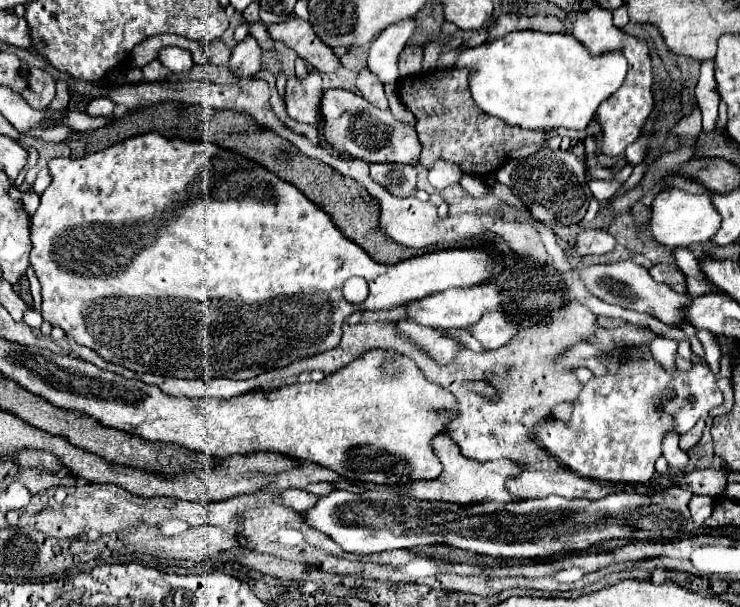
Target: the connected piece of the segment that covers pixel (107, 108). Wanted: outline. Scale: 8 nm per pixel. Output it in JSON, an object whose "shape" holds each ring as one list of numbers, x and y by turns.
{"shape":[[101,97,101,99,93,99,87,107,87,115,89,117,113,117,113,111,115,111,115,103,107,97]]}

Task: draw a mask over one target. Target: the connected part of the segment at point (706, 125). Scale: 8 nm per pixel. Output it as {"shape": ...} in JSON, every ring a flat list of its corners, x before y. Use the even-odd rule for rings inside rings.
{"shape":[[713,60,702,62,699,83,694,89,698,107,702,111,702,126,705,131,715,131,717,129,720,96,717,89,715,89,714,67]]}

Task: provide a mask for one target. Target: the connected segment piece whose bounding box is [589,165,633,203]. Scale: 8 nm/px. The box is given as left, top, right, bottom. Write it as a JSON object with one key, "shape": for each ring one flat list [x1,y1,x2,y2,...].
{"shape":[[627,165,627,167,623,167,617,175,615,175,615,179,613,181,589,181,589,189,591,189,591,193,593,193,593,197,597,199,597,201,609,201,619,189,621,189,621,185,629,179,629,175,631,175,631,167]]}

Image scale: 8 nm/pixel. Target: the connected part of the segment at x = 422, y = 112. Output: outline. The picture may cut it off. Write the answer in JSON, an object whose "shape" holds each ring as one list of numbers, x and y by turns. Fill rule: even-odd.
{"shape":[[447,69,441,75,441,79,435,79,433,75,429,83,427,79,421,79,421,75,399,79,397,83,401,101,417,119,417,135,423,145,421,163,427,169,435,159,445,159,459,165,465,173,483,177,489,175,489,171,499,169,507,161,509,151,543,139,541,131,523,131,521,127,511,127,483,115,483,111,471,103,471,95,467,95,467,75,457,73,455,69]]}

